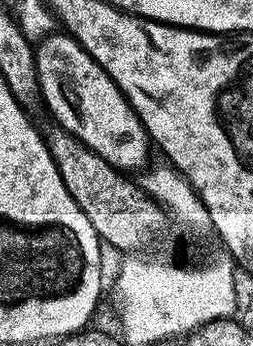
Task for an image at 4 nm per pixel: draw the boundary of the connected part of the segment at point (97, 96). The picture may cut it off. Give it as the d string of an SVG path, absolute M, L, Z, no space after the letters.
M63 31L51 33L45 41L35 46L34 52L40 96L43 104L48 104L56 120L53 122L67 133L73 133L85 149L96 153L117 171L143 170L149 164L150 142L144 126L134 123L130 103L110 75L106 75L91 55Z

